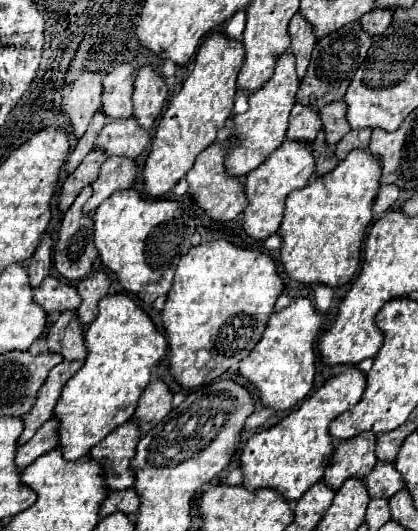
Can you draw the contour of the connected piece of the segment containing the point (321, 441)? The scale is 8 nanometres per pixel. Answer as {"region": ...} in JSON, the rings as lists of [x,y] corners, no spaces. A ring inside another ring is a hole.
{"region":[[[348,366],[342,374],[326,380],[310,398],[306,398],[296,410],[292,410],[280,424],[262,430],[248,438],[240,454],[240,468],[244,474],[242,486],[250,492],[260,488],[272,488],[284,496],[284,500],[300,500],[300,496],[316,482],[322,480],[326,464],[334,452],[334,440],[328,434],[330,422],[342,412],[350,410],[364,394],[366,376]]]}

